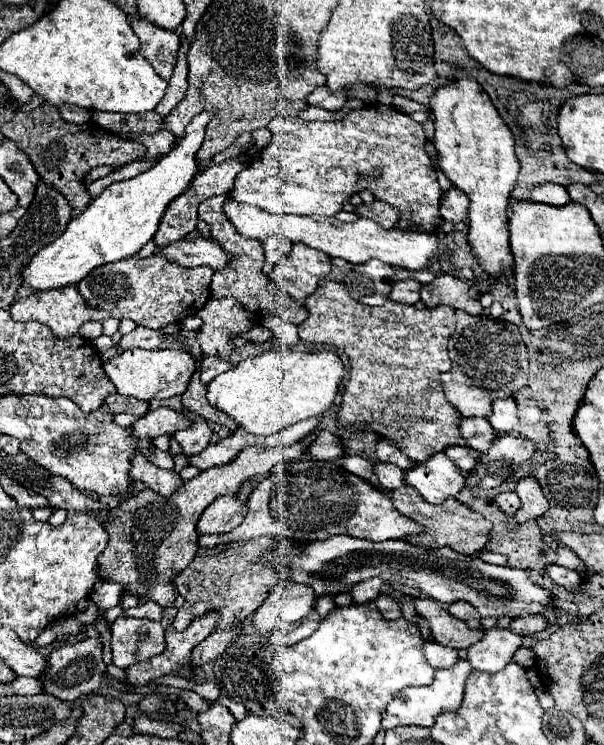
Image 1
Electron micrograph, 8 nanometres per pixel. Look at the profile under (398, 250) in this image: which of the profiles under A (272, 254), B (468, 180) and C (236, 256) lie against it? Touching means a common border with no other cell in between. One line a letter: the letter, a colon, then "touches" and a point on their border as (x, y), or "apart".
A: touches (279, 236)
B: apart
C: touches (233, 225)

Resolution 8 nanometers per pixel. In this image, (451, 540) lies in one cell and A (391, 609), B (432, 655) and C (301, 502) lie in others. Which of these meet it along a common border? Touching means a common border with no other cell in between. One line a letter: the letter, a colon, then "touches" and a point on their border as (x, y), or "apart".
A: apart
B: apart
C: touches (407, 517)

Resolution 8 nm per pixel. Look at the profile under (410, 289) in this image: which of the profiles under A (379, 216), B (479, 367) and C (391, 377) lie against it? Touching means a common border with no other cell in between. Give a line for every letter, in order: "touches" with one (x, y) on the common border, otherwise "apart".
A: apart
B: apart
C: touches (400, 303)

